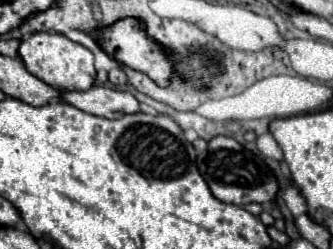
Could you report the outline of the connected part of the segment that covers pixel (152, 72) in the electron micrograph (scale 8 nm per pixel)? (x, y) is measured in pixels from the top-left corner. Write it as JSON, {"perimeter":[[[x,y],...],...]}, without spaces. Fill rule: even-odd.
{"perimeter":[[[122,19],[122,21],[114,23],[112,27],[106,27],[102,31],[100,43],[102,43],[104,51],[110,53],[116,61],[120,61],[120,63],[124,63],[136,71],[146,73],[150,79],[154,79],[162,87],[168,85],[168,79],[174,71],[172,61],[170,61],[170,57],[166,57],[166,53],[162,49],[158,49],[158,45],[152,39],[148,39],[148,35],[144,35],[144,27],[136,19]]]}

